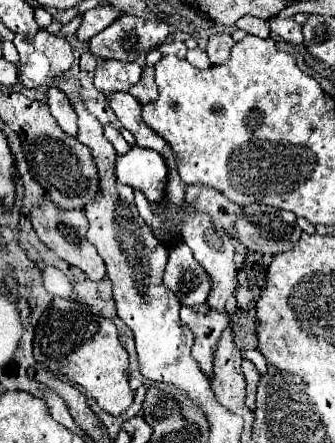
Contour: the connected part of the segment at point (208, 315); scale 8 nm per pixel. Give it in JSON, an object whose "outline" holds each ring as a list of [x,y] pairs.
{"outline":[[[209,305],[203,307],[181,307],[181,321],[193,331],[195,345],[193,345],[193,357],[197,359],[201,371],[213,379],[213,359],[215,349],[221,333],[229,325],[229,315],[219,313],[211,309]]]}

